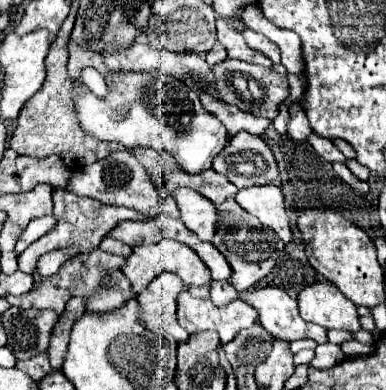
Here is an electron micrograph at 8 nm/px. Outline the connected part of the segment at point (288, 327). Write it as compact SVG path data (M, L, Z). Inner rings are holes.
M262 288L254 292L240 292L240 298L258 310L260 324L274 338L284 342L294 342L300 338L312 338L318 344L328 342L324 328L300 318L298 302L288 290Z

